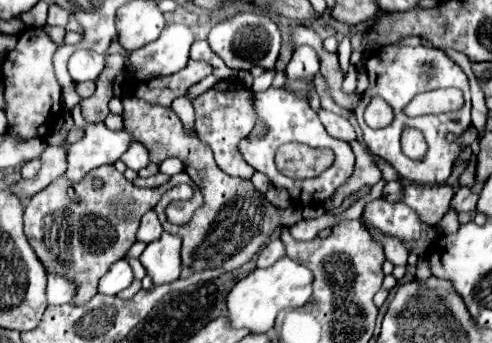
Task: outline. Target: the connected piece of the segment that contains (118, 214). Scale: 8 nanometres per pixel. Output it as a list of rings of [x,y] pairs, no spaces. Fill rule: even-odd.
[[[102,165],[98,169],[94,169],[92,173],[88,173],[88,177],[84,177],[84,181],[80,181],[80,185],[76,185],[76,195],[80,197],[78,203],[70,201],[68,195],[66,195],[66,181],[52,181],[46,189],[42,189],[40,193],[36,193],[30,203],[26,205],[26,211],[24,211],[24,233],[28,237],[28,243],[32,245],[36,257],[40,259],[40,263],[44,265],[46,273],[52,273],[52,275],[60,275],[60,277],[66,277],[70,281],[76,283],[76,297],[72,301],[72,305],[84,305],[88,303],[94,295],[96,295],[96,289],[98,289],[98,281],[100,277],[110,269],[112,263],[124,259],[126,251],[134,245],[134,239],[136,239],[136,231],[138,231],[138,225],[140,225],[140,219],[146,211],[150,211],[162,197],[162,193],[178,183],[188,183],[188,185],[194,185],[192,179],[182,171],[182,173],[176,173],[170,177],[170,181],[162,187],[156,187],[156,189],[140,189],[140,187],[134,187],[132,183],[128,183],[124,179],[122,173],[118,173],[114,169],[114,165]],[[94,177],[100,177],[102,179],[102,187],[100,189],[94,189],[92,187],[92,181]]]

